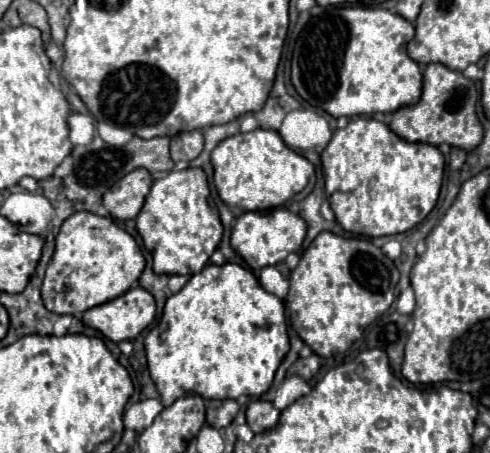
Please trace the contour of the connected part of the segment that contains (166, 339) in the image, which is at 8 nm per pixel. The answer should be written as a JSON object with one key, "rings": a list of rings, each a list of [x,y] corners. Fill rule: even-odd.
{"rings":[[[233,262],[223,266],[207,264],[201,272],[193,274],[177,294],[167,298],[157,328],[151,328],[145,336],[145,352],[149,374],[161,394],[163,406],[171,406],[185,394],[219,400],[239,398],[241,394],[261,396],[273,384],[275,372],[289,352],[285,306],[275,294],[265,292],[259,286],[249,268]]]}

